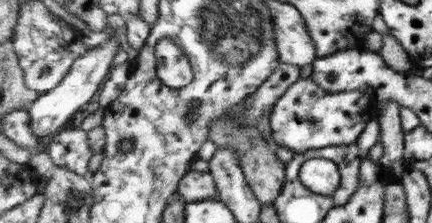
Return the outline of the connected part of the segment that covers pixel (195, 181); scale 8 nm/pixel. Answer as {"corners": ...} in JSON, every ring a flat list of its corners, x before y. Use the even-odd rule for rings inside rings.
{"corners":[[190,170,178,186,178,193,187,203,218,199,219,191,211,172]]}

